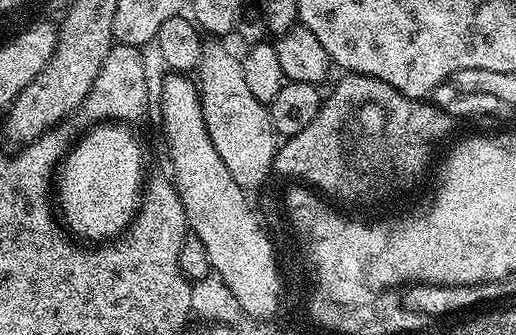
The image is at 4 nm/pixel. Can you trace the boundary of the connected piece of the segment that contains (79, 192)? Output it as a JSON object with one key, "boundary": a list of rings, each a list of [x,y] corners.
{"boundary":[[[112,120],[94,125],[78,142],[76,139],[72,143],[69,153],[60,163],[59,173],[55,178],[55,202],[59,207],[60,221],[74,239],[84,240],[89,244],[104,244],[119,238],[129,229],[133,217],[140,210],[143,187],[147,182],[145,150],[141,147],[140,140],[129,130],[132,129],[128,125],[118,124]]]}

